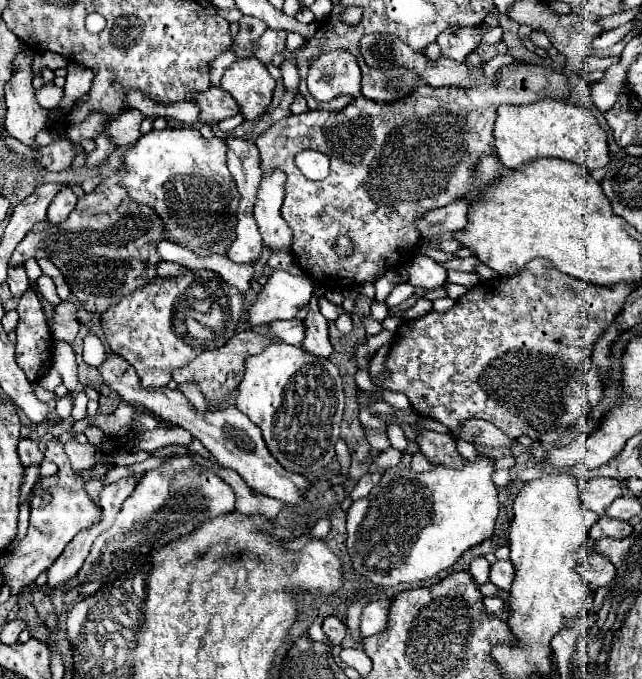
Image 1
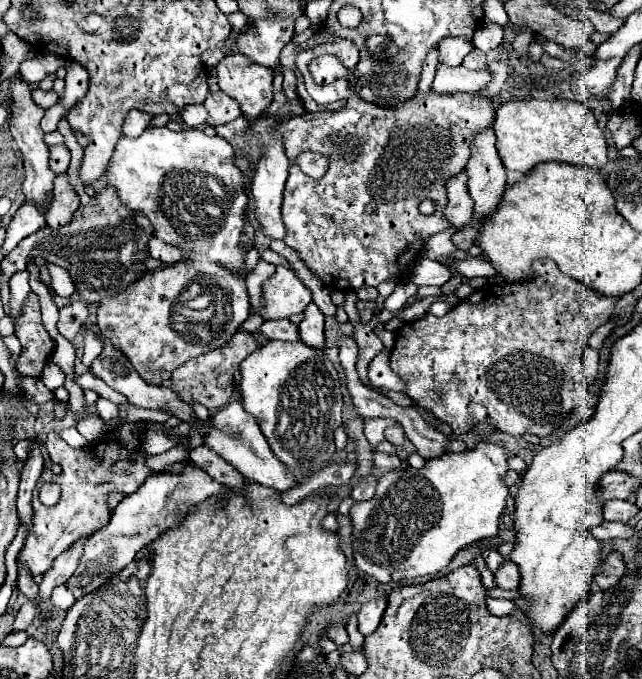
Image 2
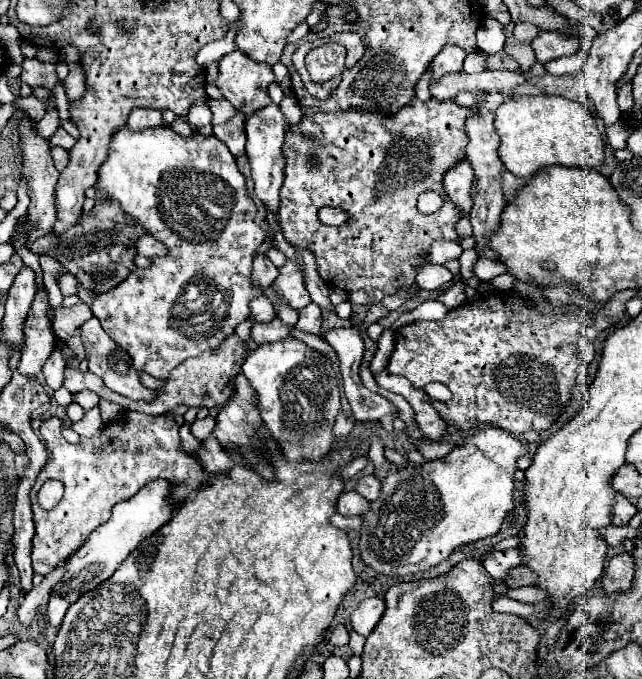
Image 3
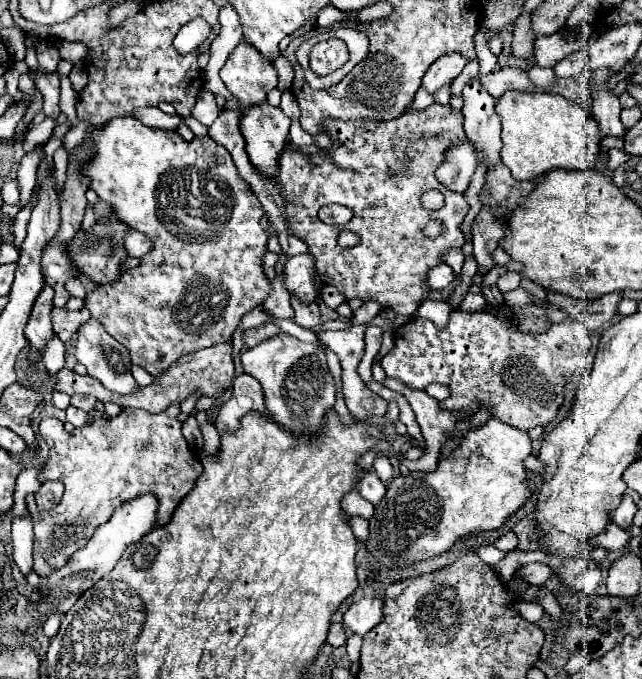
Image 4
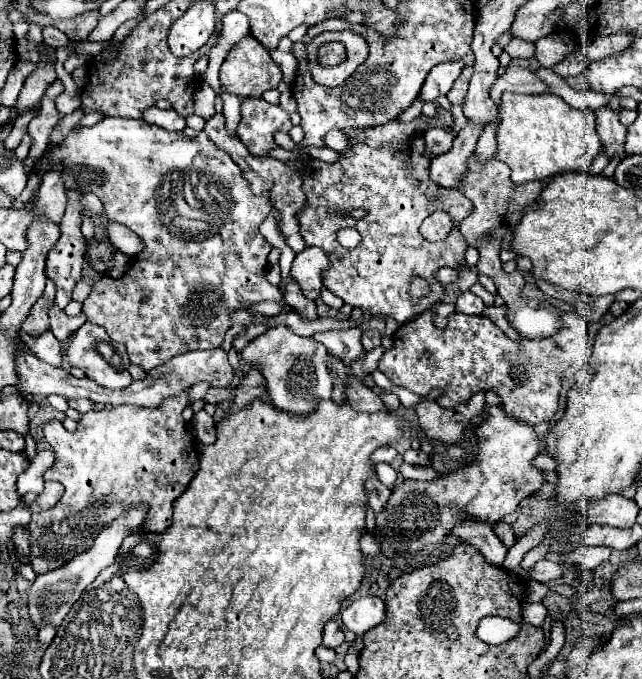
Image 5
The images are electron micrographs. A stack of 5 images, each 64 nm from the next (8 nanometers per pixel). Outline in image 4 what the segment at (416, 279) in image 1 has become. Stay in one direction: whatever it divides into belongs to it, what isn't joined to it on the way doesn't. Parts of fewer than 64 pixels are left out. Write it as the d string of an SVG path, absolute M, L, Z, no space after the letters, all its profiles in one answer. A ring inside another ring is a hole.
M438 264L430 268L430 272L426 274L426 284L430 290L440 290L442 286L448 286L452 280L454 280L454 274L450 272L450 266L446 264Z

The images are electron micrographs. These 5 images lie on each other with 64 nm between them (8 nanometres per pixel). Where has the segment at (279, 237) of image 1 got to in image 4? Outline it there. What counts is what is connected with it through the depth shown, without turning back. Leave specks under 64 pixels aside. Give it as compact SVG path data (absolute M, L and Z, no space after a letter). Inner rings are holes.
M262 104L262 106L252 106L250 110L246 110L242 114L242 122L240 122L240 130L242 130L242 136L246 140L246 152L248 152L248 158L252 162L252 166L256 168L256 172L264 178L264 180L276 180L278 176L278 158L280 158L280 152L284 150L284 144L286 144L286 138L288 138L288 128L290 128L290 120L288 116L276 108L276 106L270 106L270 104Z

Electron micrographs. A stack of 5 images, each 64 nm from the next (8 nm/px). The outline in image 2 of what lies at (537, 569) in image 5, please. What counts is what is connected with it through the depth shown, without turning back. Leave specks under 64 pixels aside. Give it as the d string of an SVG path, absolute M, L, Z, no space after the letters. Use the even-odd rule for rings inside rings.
M510 560L504 562L496 572L494 572L494 582L496 586L504 588L504 590L514 590L520 584L520 572L518 566L514 566Z

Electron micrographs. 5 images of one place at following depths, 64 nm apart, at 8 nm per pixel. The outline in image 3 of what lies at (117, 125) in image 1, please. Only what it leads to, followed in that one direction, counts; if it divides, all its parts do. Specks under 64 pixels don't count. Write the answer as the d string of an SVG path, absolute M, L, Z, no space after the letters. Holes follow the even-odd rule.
M134 108L126 120L130 130L142 130L150 126L162 126L162 112L150 108Z

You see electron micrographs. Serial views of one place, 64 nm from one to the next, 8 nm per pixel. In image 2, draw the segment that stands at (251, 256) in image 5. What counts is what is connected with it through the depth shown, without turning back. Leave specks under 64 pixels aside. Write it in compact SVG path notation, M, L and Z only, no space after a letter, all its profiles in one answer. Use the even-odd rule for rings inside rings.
M146 128L138 138L122 136L108 164L108 184L118 190L118 196L126 206L146 212L156 238L174 244L190 258L150 272L114 300L102 300L102 304L98 304L100 334L132 362L144 382L160 386L186 360L222 348L250 314L250 298L242 276L246 252L238 246L248 196L242 188L242 174L234 166L234 148L220 136L208 138L198 128L186 128L182 132Z

